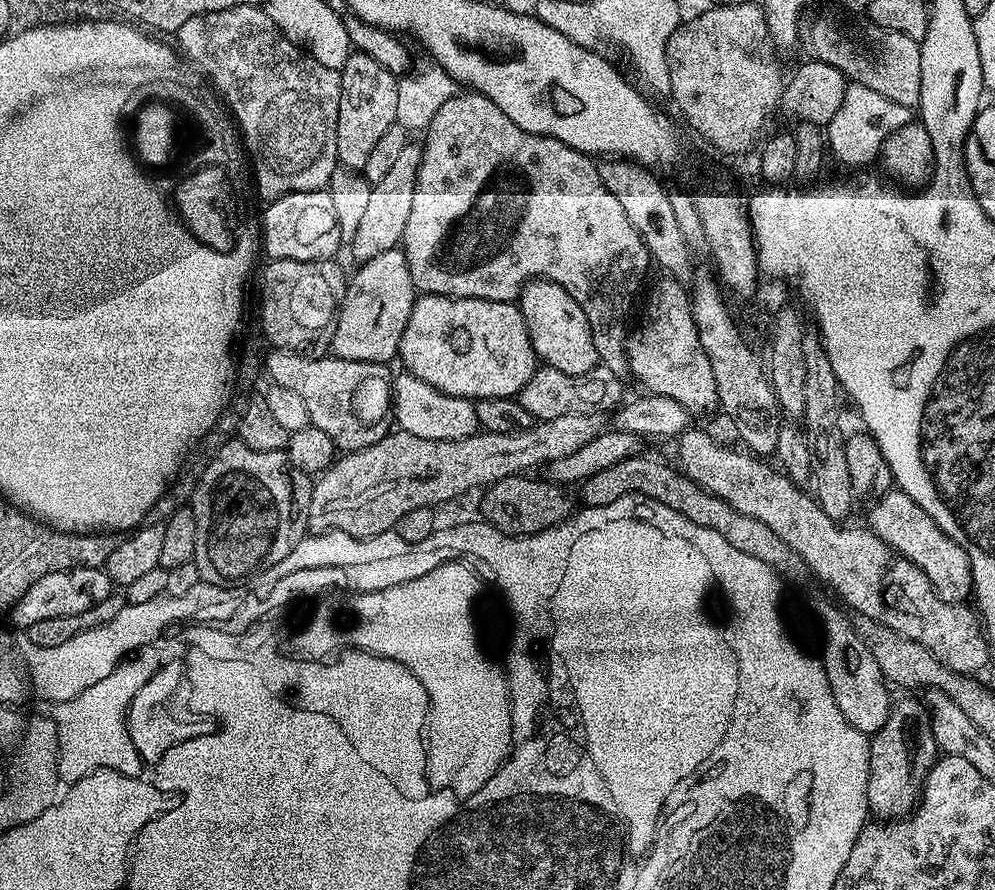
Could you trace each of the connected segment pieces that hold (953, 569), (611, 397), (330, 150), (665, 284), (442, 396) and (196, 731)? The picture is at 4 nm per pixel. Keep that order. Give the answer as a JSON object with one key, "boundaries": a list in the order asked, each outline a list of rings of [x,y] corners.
{"boundaries":[[[[889,490],[873,504],[876,505],[868,512],[867,527],[886,541],[893,552],[912,560],[914,566],[923,570],[937,596],[951,604],[963,604],[973,595],[972,567],[966,550],[962,550],[957,540],[949,538],[914,498],[899,490]]],[[[597,363],[586,374],[562,374],[562,370],[540,366],[530,382],[526,382],[518,399],[520,405],[537,421],[562,418],[562,414],[595,413],[597,410],[608,414],[625,399],[624,383],[618,374],[614,374],[614,370],[601,363]]],[[[252,2],[230,10],[198,14],[190,22],[182,22],[174,40],[180,43],[179,51],[212,79],[215,91],[226,101],[250,157],[255,191],[259,195],[261,192],[265,201],[291,192],[327,189],[332,175],[338,171],[337,69],[322,66],[322,62],[286,39],[278,26],[270,22],[263,7],[255,8]]],[[[663,278],[652,288],[640,328],[631,329],[628,346],[628,366],[631,375],[645,384],[649,393],[674,398],[689,413],[704,412],[716,408],[714,370],[710,370],[710,358],[702,350],[698,330],[694,326],[689,291],[681,281]]],[[[401,371],[392,381],[392,410],[394,424],[401,432],[409,432],[418,438],[431,440],[461,440],[481,431],[476,405],[461,396],[451,396],[426,382],[422,378]]],[[[169,663],[166,667],[160,668],[158,674],[154,674],[154,678],[150,678],[146,682],[146,686],[142,686],[134,694],[128,708],[128,728],[130,739],[134,742],[134,747],[142,760],[159,762],[166,750],[178,745],[178,742],[188,740],[190,737],[201,736],[210,731],[210,724],[207,719],[199,718],[200,720],[191,724],[188,720],[179,720],[168,709],[172,695],[181,688],[180,667]]]]}

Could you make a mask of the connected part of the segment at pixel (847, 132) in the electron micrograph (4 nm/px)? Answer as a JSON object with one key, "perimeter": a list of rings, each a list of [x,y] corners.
{"perimeter":[[[849,83],[842,104],[838,106],[838,114],[834,114],[826,126],[827,147],[852,170],[859,169],[856,168],[859,164],[875,161],[886,140],[900,127],[906,126],[913,116],[913,109],[896,105],[864,85]]]}

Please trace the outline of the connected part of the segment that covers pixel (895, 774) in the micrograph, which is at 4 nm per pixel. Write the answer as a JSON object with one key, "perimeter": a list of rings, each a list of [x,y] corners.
{"perimeter":[[[899,699],[883,723],[882,730],[873,733],[869,744],[868,811],[880,822],[899,820],[909,815],[920,803],[926,778],[940,754],[933,738],[929,715],[921,703]]]}

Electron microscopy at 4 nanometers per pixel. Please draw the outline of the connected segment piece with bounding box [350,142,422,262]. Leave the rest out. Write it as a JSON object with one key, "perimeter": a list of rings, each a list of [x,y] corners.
{"perimeter":[[[409,142],[394,161],[392,169],[382,177],[382,182],[372,185],[364,217],[360,221],[357,233],[350,241],[352,256],[356,262],[374,258],[374,254],[382,254],[386,250],[397,247],[403,241],[406,222],[410,219],[410,206],[414,202],[418,166],[421,162],[421,145]]]}

